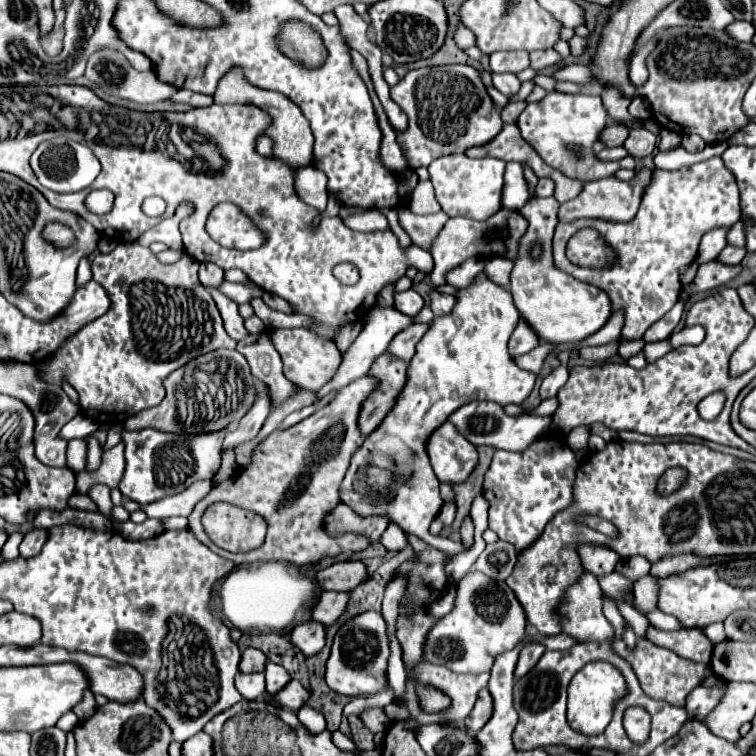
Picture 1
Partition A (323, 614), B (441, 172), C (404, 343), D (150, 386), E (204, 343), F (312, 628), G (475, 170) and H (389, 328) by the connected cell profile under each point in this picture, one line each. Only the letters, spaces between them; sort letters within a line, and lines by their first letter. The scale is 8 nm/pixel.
A
B G
C
D E
F
H

